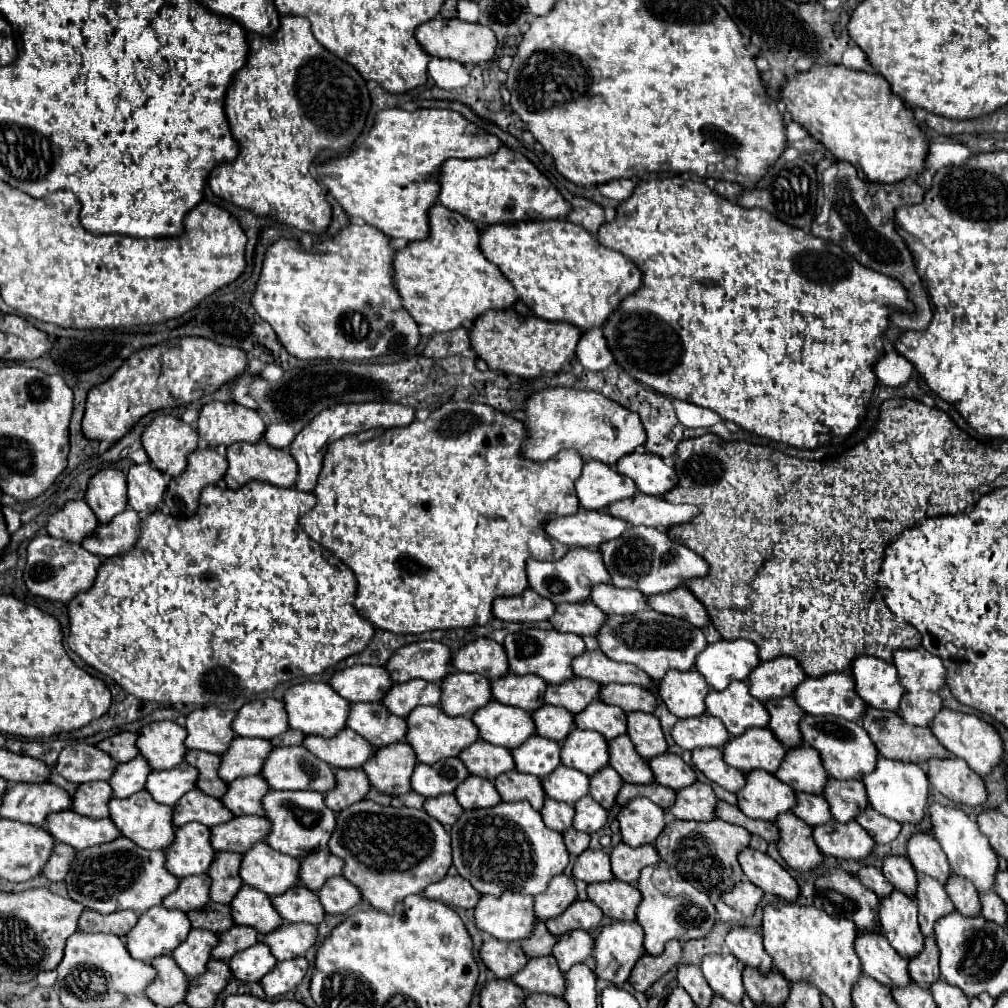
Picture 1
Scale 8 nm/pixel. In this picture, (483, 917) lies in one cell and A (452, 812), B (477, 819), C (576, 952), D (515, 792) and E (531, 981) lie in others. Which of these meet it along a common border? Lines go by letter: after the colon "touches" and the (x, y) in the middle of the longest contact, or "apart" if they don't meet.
A: apart
B: touches (508, 890)
C: apart
D: apart
E: apart

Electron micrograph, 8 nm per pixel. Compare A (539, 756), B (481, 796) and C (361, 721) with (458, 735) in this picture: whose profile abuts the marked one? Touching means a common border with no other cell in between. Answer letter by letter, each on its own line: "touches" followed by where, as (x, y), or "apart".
A: apart
B: apart
C: touches (406, 728)

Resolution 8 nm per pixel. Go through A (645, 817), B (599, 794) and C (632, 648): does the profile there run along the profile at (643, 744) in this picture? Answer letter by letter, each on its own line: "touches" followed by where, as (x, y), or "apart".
A: apart
B: apart
C: apart

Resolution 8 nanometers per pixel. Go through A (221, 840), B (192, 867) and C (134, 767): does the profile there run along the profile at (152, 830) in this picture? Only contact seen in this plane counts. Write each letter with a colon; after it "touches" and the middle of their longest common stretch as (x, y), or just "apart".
A: apart
B: touches (171, 840)
C: touches (128, 795)

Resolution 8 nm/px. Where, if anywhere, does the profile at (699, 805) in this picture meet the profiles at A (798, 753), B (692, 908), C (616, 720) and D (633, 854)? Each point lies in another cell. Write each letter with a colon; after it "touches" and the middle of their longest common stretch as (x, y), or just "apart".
A: apart
B: apart
C: apart
D: apart

